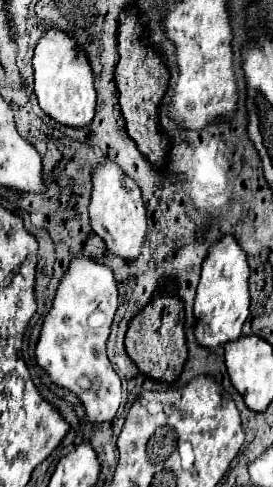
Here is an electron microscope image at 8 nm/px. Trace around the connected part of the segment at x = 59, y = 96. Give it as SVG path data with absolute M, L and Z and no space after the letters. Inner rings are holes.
M56 28L46 30L34 48L32 68L34 68L34 94L38 98L40 108L48 116L52 116L64 126L74 128L92 122L96 110L96 90L92 70L86 54L82 54L82 48L74 40L70 40L70 34Z

